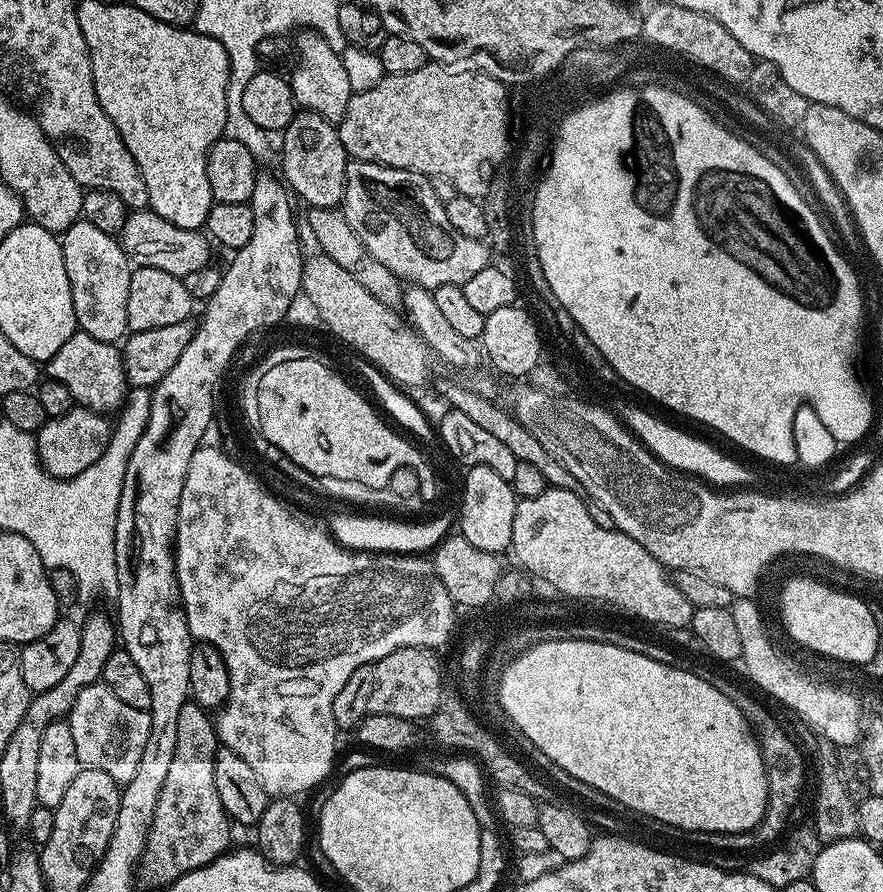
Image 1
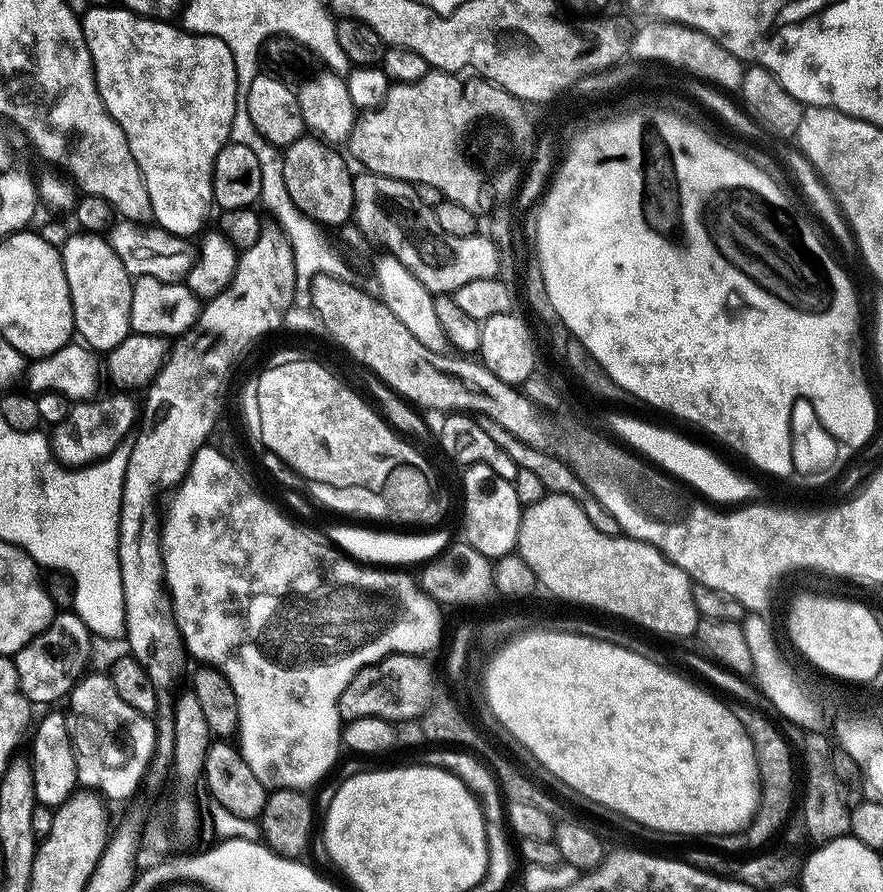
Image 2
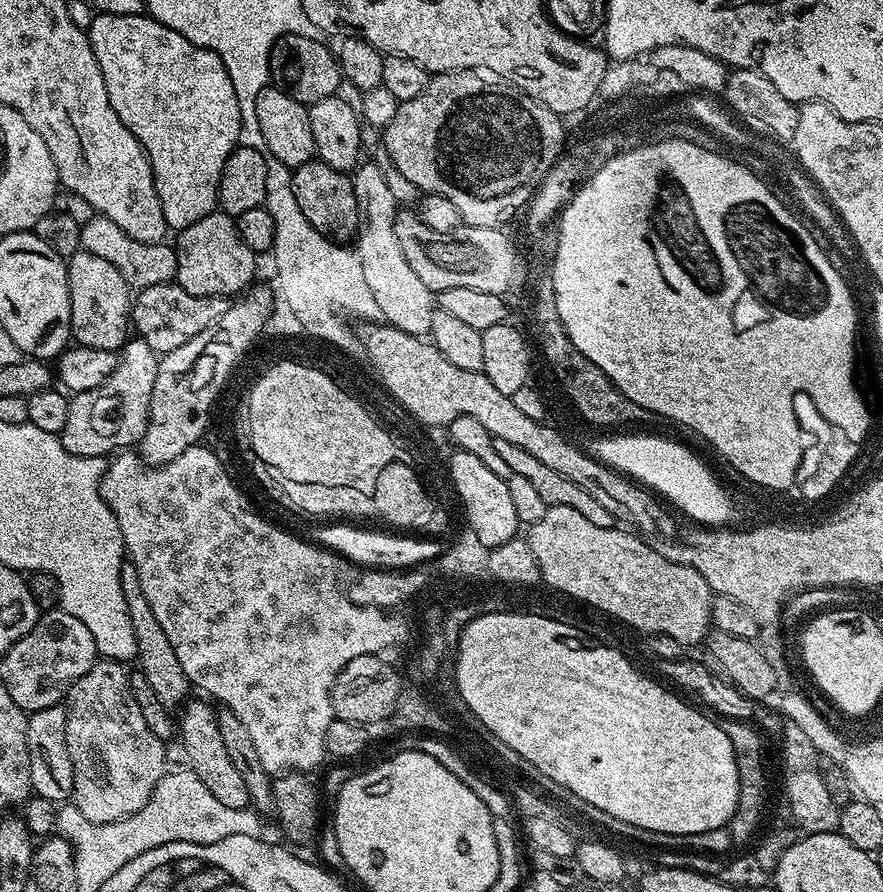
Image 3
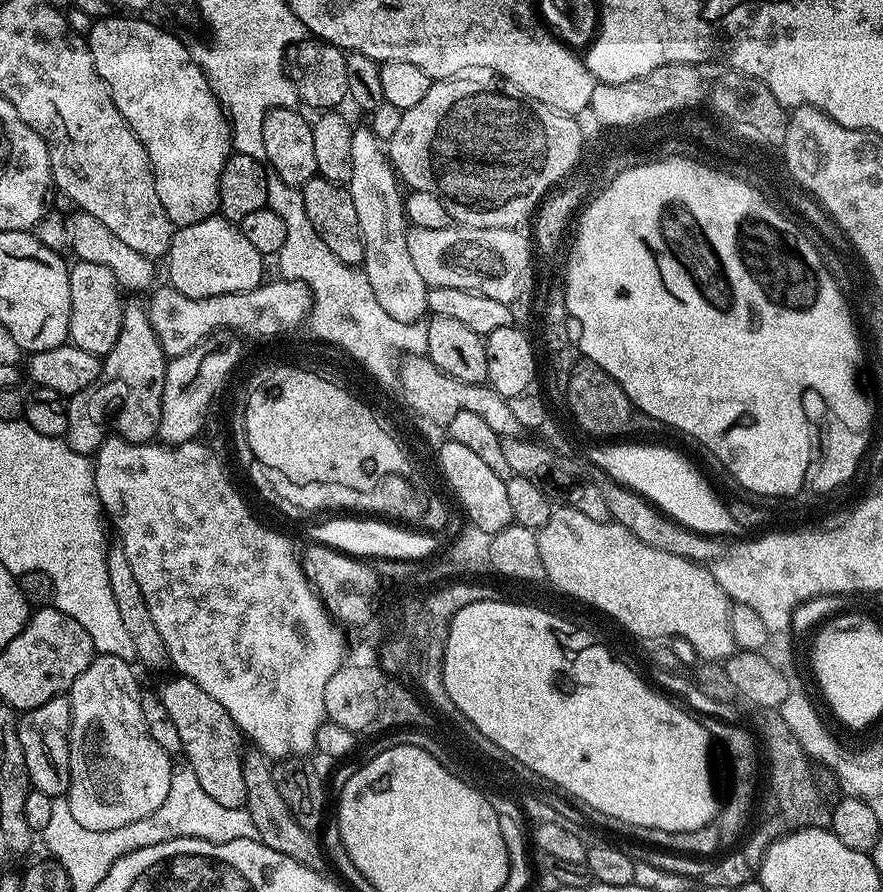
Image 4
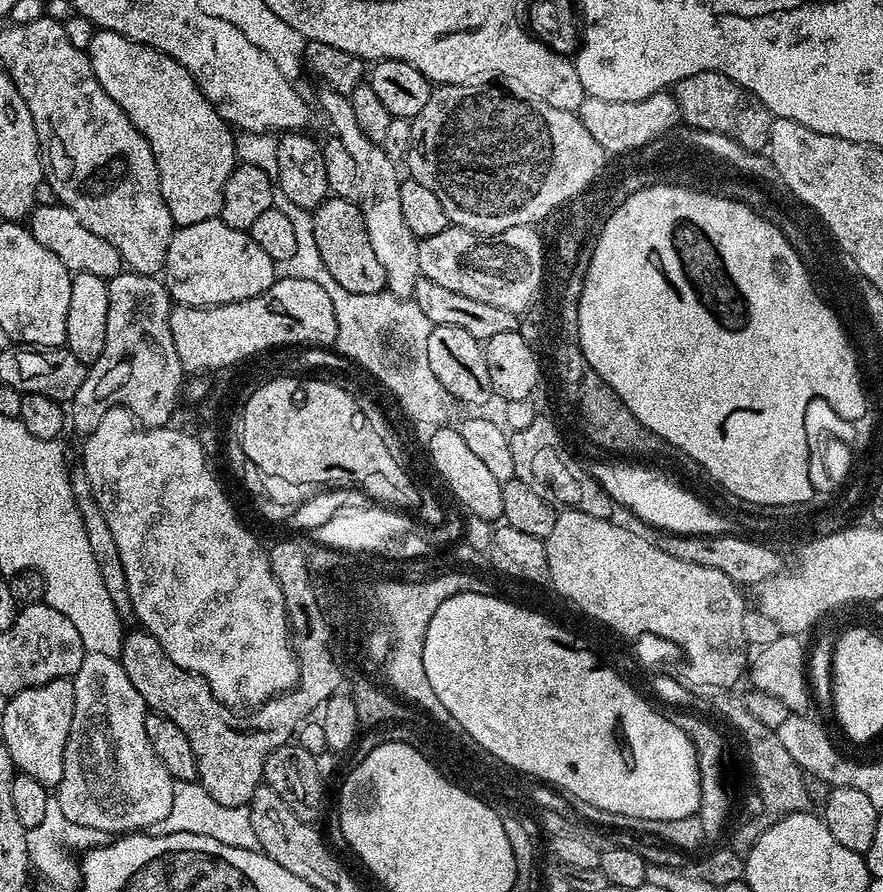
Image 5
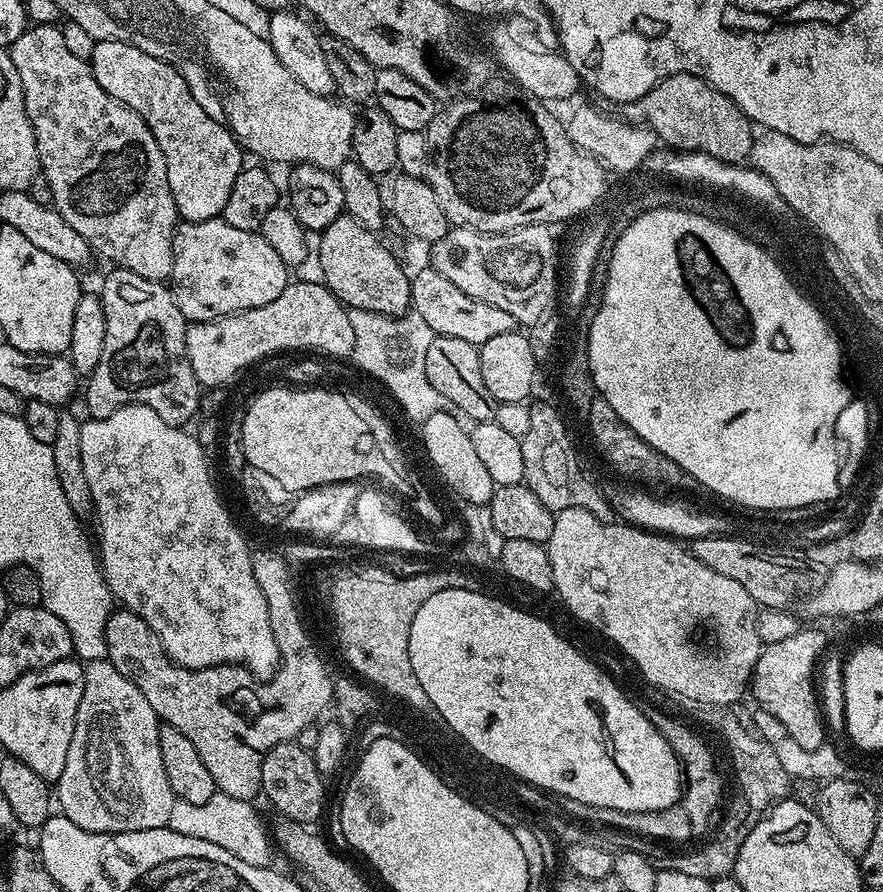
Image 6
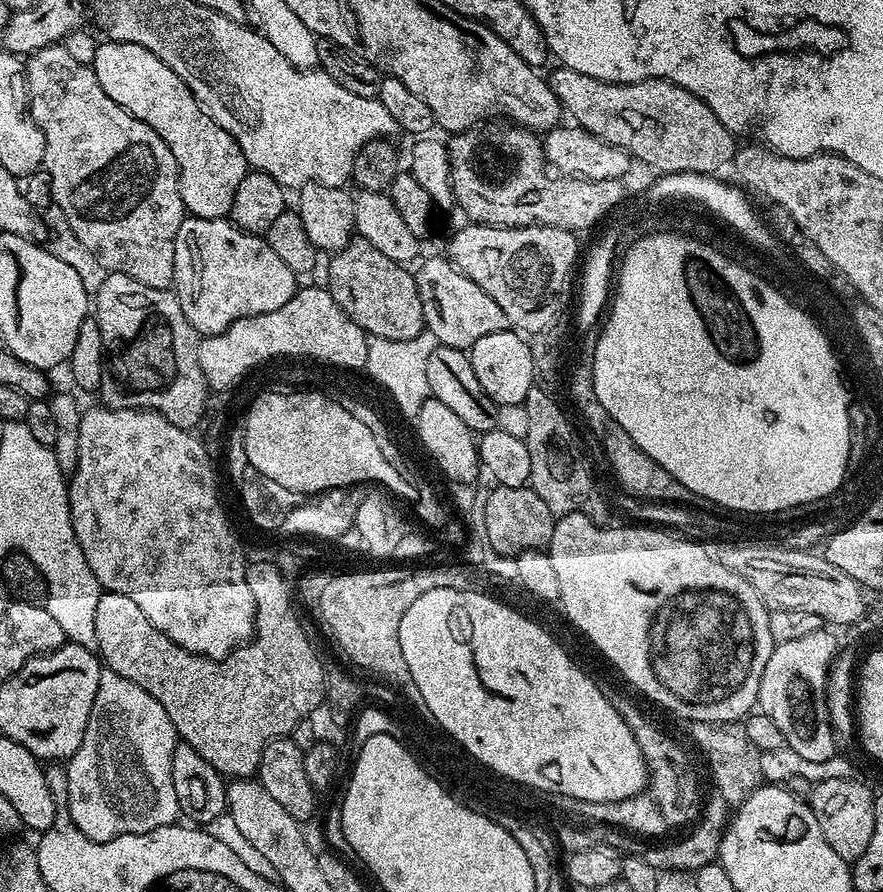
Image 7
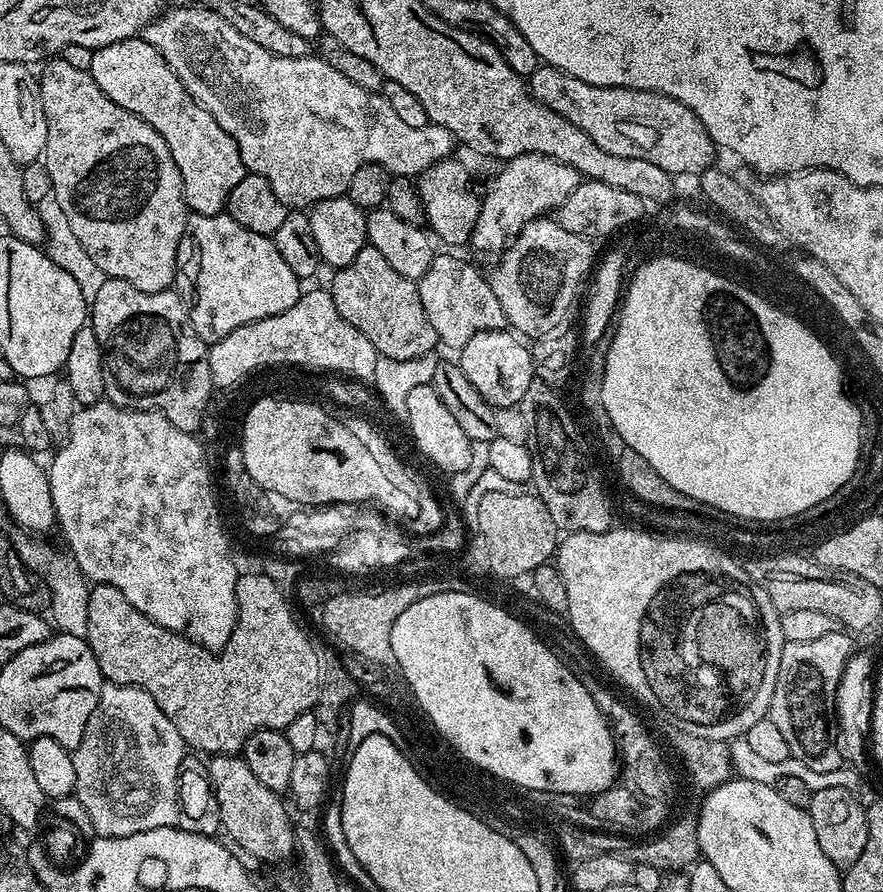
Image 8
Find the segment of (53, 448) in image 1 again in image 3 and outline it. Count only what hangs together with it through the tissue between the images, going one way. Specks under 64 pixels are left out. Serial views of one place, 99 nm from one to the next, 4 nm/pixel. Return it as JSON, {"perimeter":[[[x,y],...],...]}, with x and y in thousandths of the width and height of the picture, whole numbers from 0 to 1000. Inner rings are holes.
{"perimeter":[[[149,379],[142,385],[131,417],[113,435],[87,439],[79,447],[79,464],[68,485],[70,500],[82,511],[116,511],[157,499],[165,487],[170,446],[177,427],[178,396],[164,381]]]}

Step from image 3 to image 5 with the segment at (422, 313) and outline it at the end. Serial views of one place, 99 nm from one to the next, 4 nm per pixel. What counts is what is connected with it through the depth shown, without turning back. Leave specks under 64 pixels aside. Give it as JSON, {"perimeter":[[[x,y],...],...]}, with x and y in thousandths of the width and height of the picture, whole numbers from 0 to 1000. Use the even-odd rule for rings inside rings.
{"perimeter":[[[364,98],[361,102],[360,114],[379,147],[377,148],[379,156],[385,157],[387,164],[392,164],[392,168],[400,174],[402,185],[407,191],[409,210],[405,228],[414,249],[424,287],[437,303],[438,326],[453,335],[463,335],[477,309],[473,298],[475,270],[464,261],[463,253],[456,248],[455,230],[452,229],[454,198],[448,191],[450,183],[436,173],[431,163],[418,157],[407,145],[395,109],[383,105],[377,99]]]}

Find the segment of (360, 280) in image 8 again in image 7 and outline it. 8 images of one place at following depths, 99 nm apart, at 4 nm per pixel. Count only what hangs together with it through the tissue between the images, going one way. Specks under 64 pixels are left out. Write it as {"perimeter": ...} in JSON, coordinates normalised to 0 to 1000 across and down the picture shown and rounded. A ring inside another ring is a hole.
{"perimeter":[[[401,267],[386,283],[375,284],[369,322],[378,339],[383,339],[418,378],[463,381],[473,379],[481,367],[471,311],[462,303],[459,297],[446,294],[446,289],[437,289],[437,285],[419,276],[419,271]]]}

